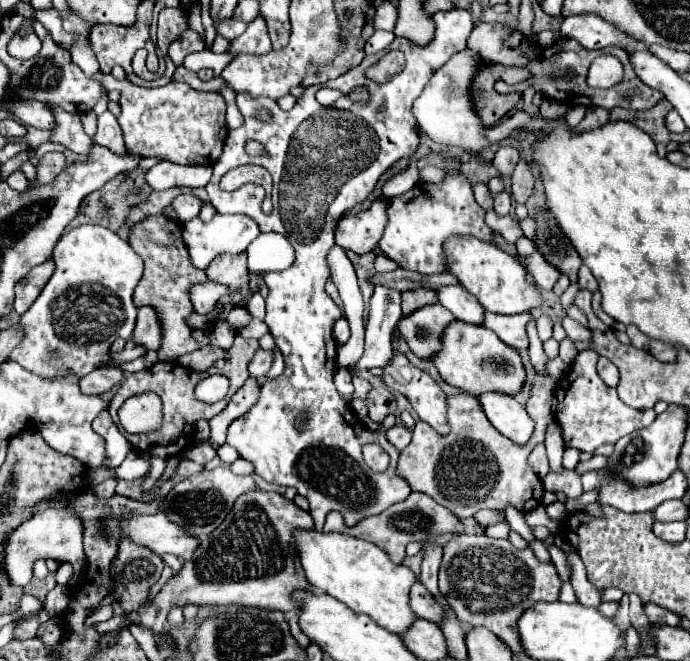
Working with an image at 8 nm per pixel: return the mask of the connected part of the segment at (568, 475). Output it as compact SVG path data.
M563 471L561 475L557 473L549 473L545 479L543 479L543 485L545 489L549 491L563 491L569 499L577 499L581 493L583 493L583 487L581 487L581 479L575 471Z

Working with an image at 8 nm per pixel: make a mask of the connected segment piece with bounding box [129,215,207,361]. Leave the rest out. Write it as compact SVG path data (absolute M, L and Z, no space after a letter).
M151 215L131 229L129 245L145 261L143 277L135 289L135 305L137 307L151 305L161 319L163 347L157 353L159 361L173 361L185 353L199 349L199 343L193 339L191 329L185 323L185 317L193 313L193 305L189 301L191 285L203 283L207 275L191 265L189 253L181 241L181 225L177 221L169 221L163 215Z

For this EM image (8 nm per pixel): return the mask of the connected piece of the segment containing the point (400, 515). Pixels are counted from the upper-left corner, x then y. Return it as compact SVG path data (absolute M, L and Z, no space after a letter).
M411 493L405 501L385 509L381 515L375 515L375 517L367 517L363 519L361 523L357 523L355 527L347 527L343 525L343 517L339 513L329 513L327 515L327 521L325 521L325 527L329 527L329 531L337 531L337 533L349 533L357 539L363 539L363 541L369 541L369 543L375 543L377 547L381 547L389 559L393 563L403 563L403 557L405 557L405 547L407 543L411 541L419 541L419 543L425 543L429 541L431 537L437 537L437 535L445 535L445 533L451 533L451 535L461 535L463 533L463 525L461 521L449 513L445 507L437 505L429 495L425 493Z

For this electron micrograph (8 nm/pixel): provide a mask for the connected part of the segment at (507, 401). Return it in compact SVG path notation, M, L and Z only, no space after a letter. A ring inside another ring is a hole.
M485 393L479 397L479 401L487 419L501 435L509 437L517 445L527 445L535 423L523 405L519 405L513 397L501 393Z

